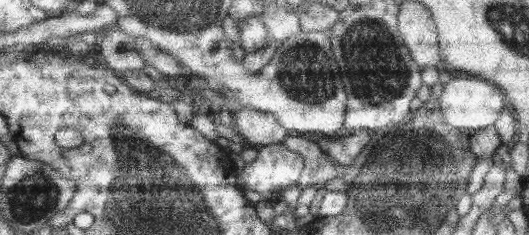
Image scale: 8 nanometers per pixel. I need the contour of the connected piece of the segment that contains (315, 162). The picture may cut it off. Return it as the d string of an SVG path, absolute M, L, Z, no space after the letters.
M289 133L289 137L283 141L291 151L303 155L305 161L305 171L303 171L303 179L299 181L301 189L323 189L327 181L341 177L337 165L333 165L327 157L323 147L317 143L317 139L313 137L305 137L305 135L295 135Z

